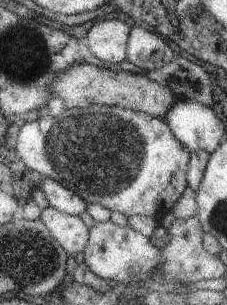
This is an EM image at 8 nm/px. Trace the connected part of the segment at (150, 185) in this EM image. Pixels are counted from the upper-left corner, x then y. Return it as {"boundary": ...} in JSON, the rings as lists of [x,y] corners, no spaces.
{"boundary":[[[93,104],[86,108],[71,108],[56,116],[32,119],[19,130],[17,155],[29,170],[51,177],[82,196],[87,203],[101,204],[111,211],[119,211],[126,217],[150,215],[161,219],[183,197],[188,183],[188,171],[192,159],[190,147],[183,145],[165,118],[152,116],[119,106]]]}

